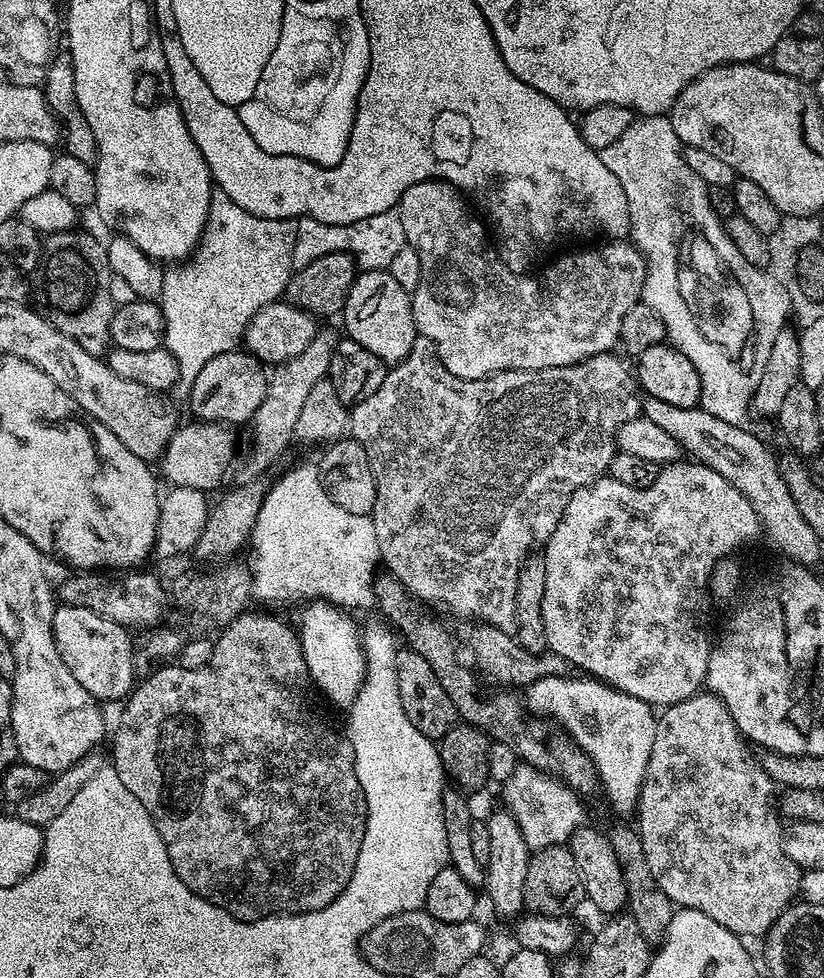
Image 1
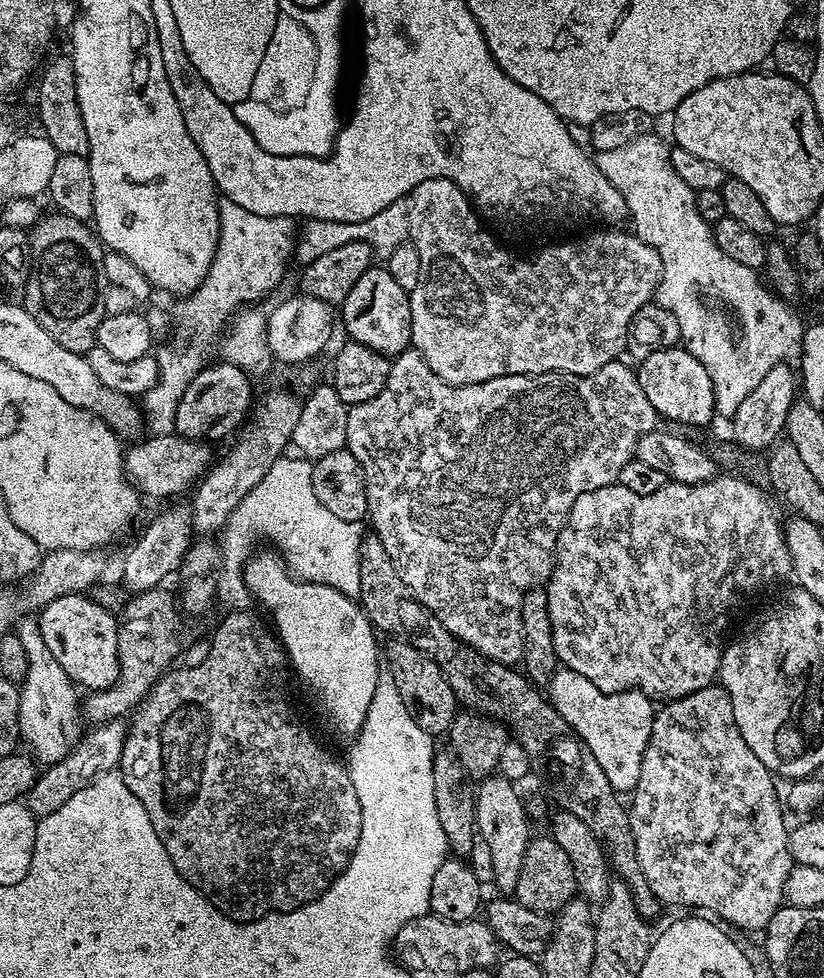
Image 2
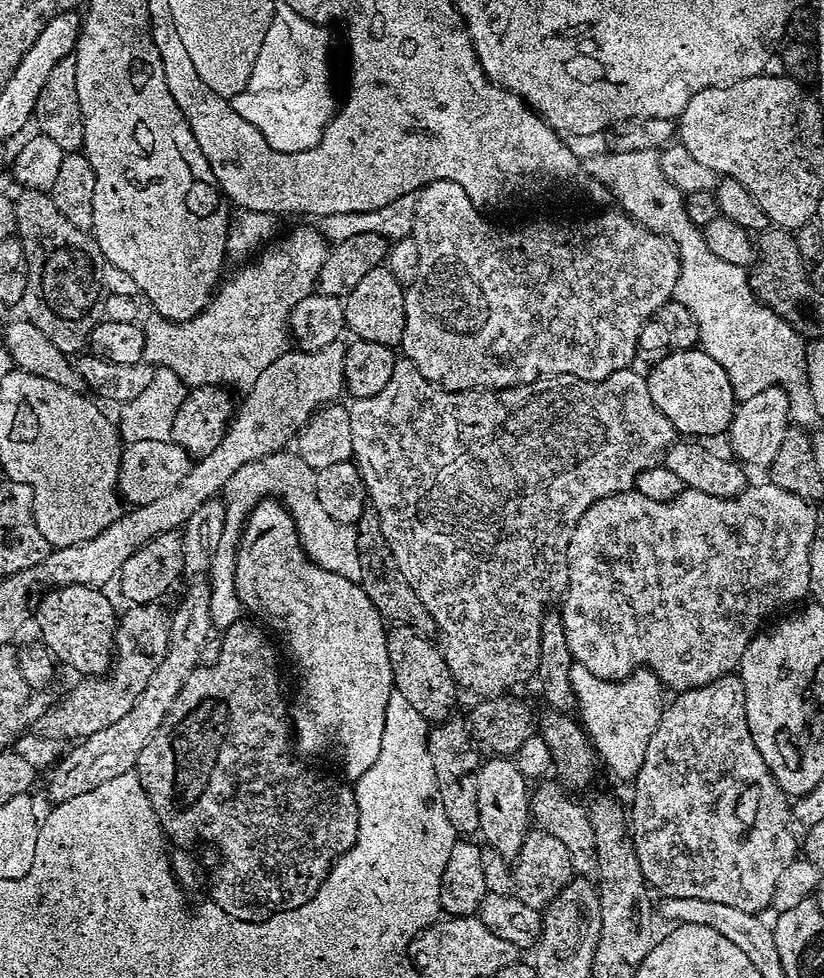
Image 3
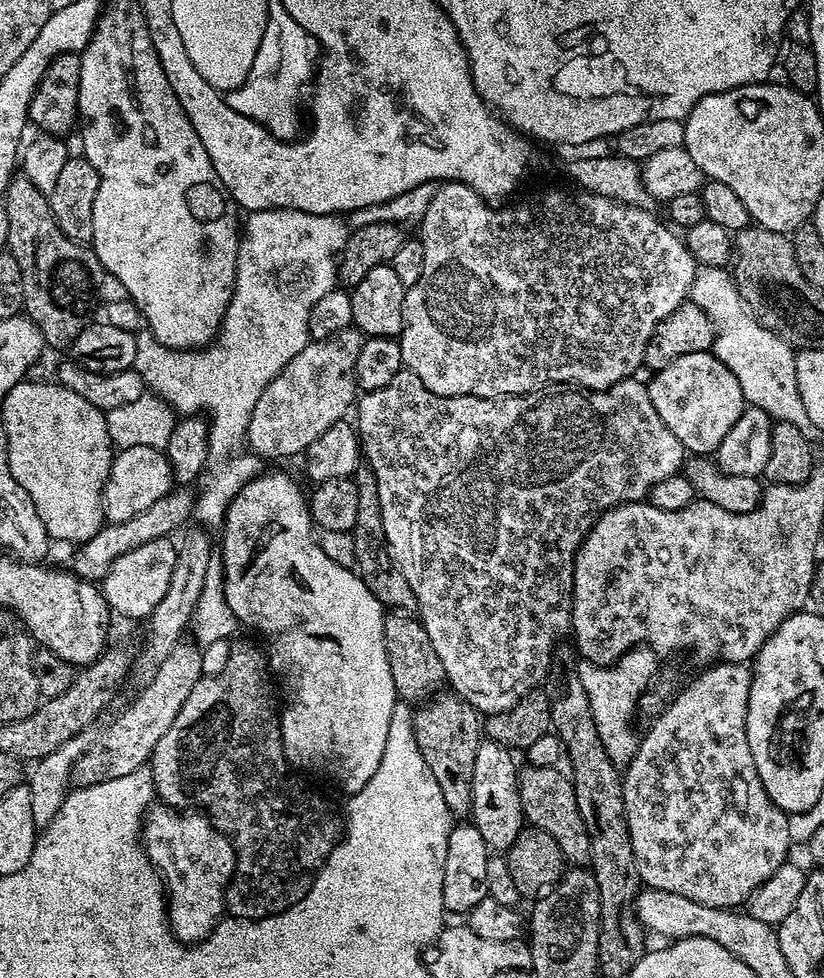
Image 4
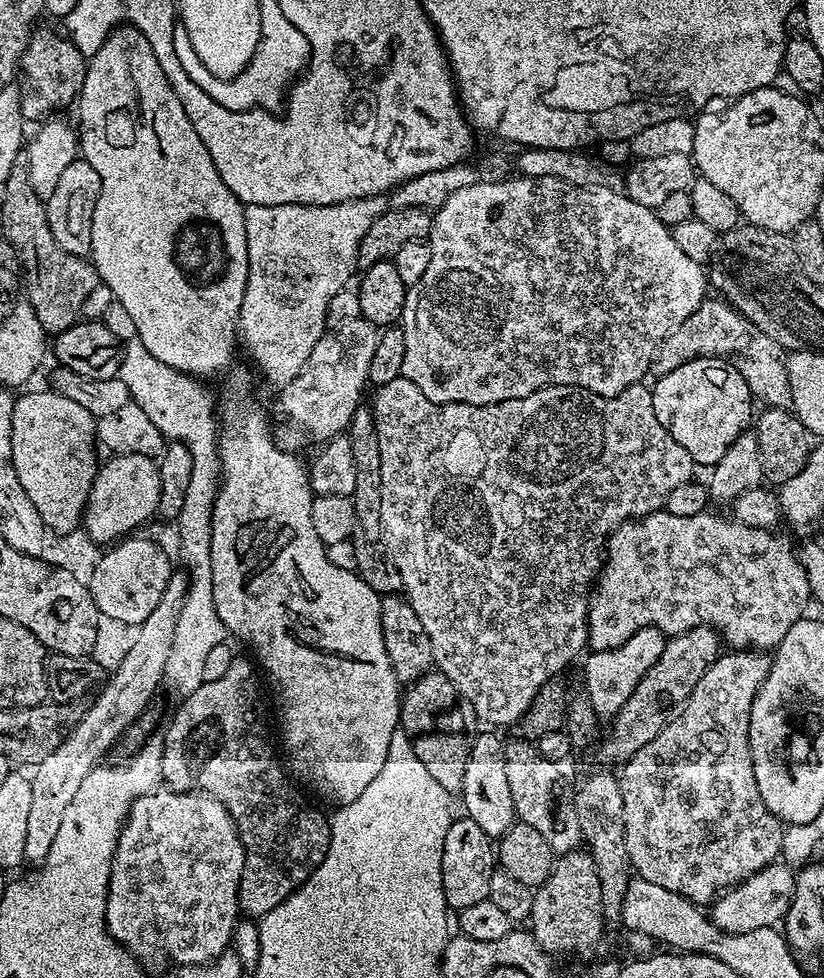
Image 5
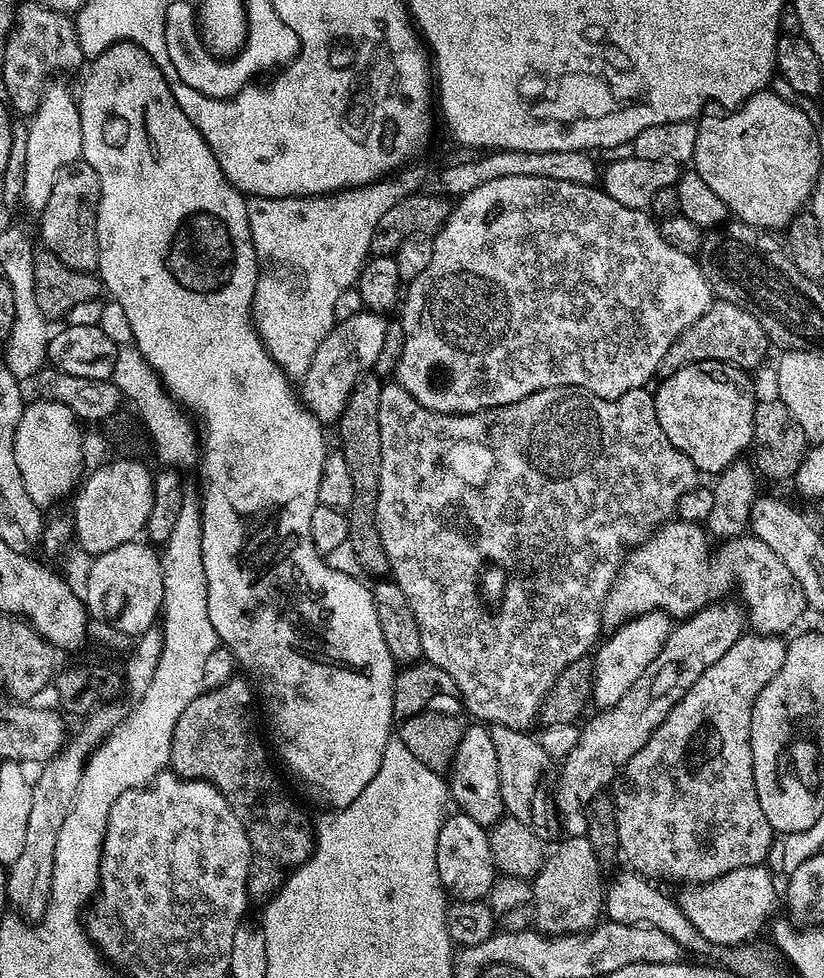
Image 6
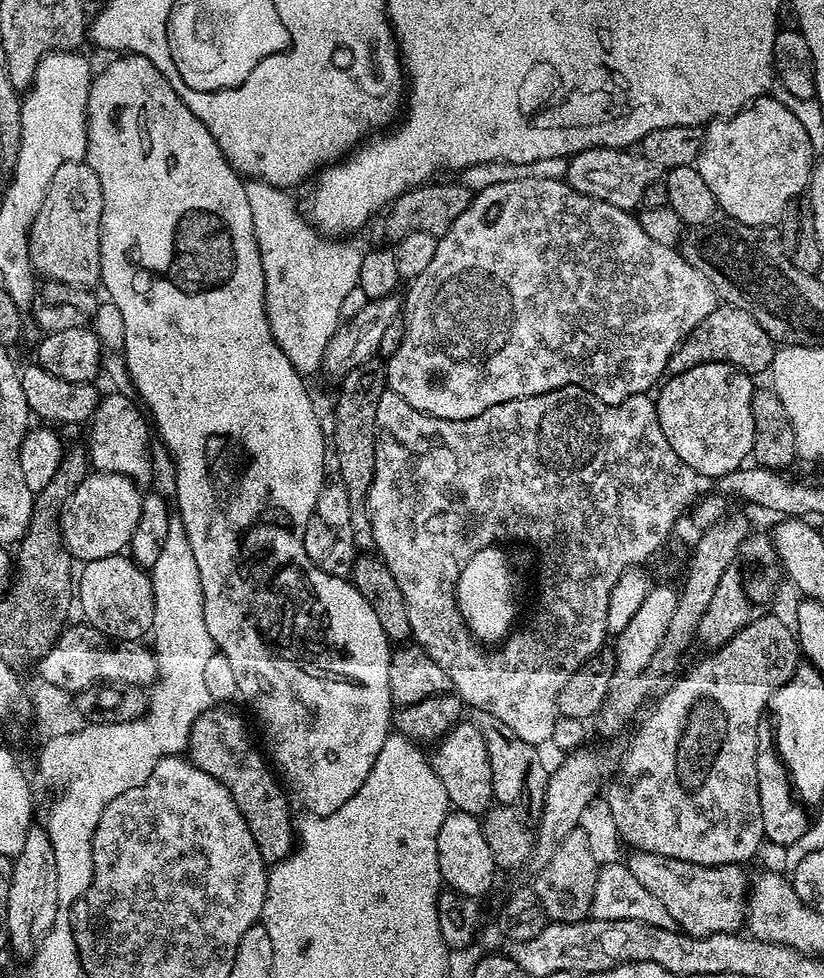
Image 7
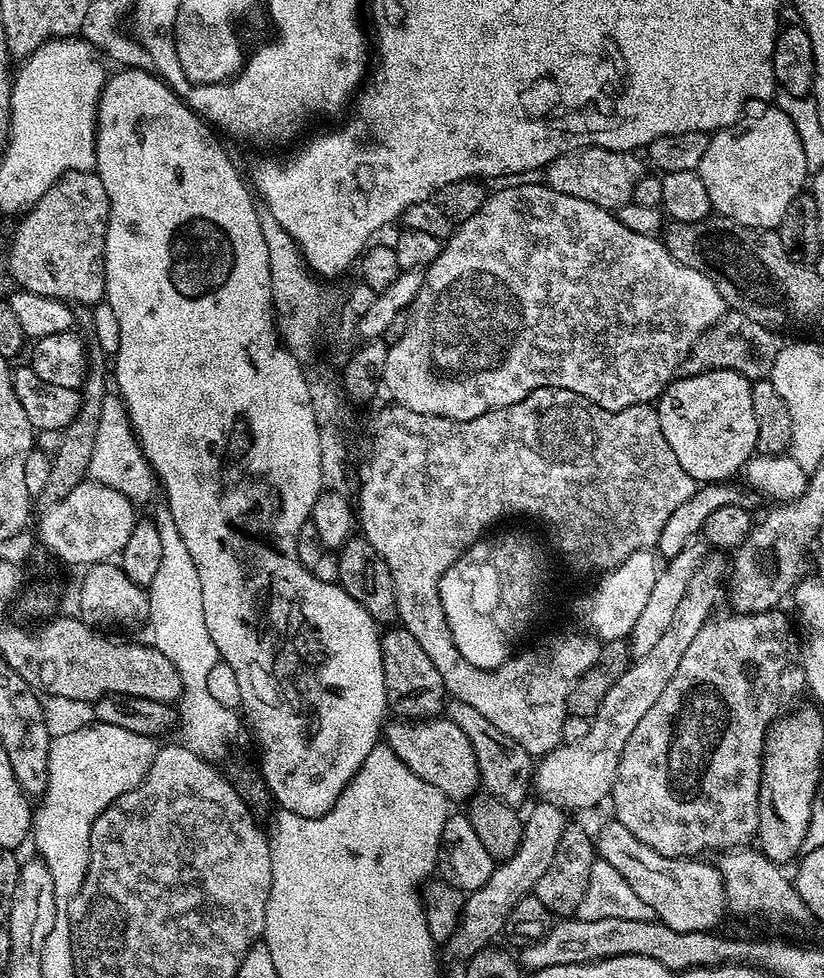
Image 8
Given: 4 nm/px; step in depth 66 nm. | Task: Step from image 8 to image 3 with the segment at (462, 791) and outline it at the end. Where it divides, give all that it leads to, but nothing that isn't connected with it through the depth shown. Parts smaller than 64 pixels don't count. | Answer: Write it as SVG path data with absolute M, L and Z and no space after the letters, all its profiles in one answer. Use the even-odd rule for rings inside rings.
M503 756L485 759L476 773L478 778L479 835L487 847L498 850L508 862L515 861L522 842L530 830L530 784L518 770L515 761Z

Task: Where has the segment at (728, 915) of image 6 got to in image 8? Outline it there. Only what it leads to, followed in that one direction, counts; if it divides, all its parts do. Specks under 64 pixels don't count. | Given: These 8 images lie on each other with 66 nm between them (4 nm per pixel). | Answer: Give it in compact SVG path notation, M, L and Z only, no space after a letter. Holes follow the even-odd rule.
M609 819L609 824L595 837L594 843L599 859L610 862L626 882L654 910L661 924L679 932L711 932L716 923L726 915L728 907L724 890L724 878L717 865L703 864L700 858L677 858L663 856L650 846L638 842L626 826Z

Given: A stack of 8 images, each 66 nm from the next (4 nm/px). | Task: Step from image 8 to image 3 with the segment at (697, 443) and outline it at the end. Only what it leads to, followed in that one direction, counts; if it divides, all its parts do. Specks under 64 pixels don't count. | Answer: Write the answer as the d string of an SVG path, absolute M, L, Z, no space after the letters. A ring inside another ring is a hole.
M693 346L679 352L661 355L656 365L646 372L648 390L654 406L672 423L684 438L704 438L727 433L734 411L734 393L728 376L703 348Z

